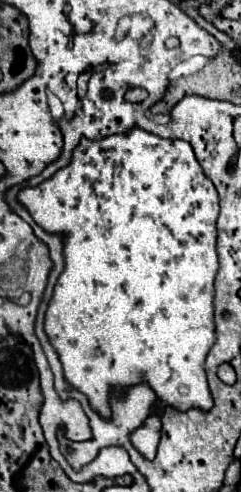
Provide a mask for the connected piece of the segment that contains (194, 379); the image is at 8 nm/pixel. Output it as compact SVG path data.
M131 128L123 134L107 136L99 142L81 138L77 148L73 150L71 162L57 170L55 176L51 176L47 182L41 182L35 188L23 188L19 192L19 202L25 206L25 210L33 216L33 220L51 234L63 234L63 258L65 258L65 270L61 272L53 298L49 302L49 308L45 312L45 330L51 346L59 354L59 360L63 364L63 374L67 382L79 392L83 392L95 412L99 412L105 420L111 416L107 394L111 394L111 386L131 386L131 382L151 382L151 390L155 390L155 396L161 398L159 406L175 406L175 410L189 410L191 406L199 406L199 410L211 410L213 398L207 386L203 362L207 358L207 352L215 344L215 324L213 324L213 280L218 272L219 261L217 248L217 228L215 222L219 216L219 195L213 182L203 174L193 148L185 140L173 140L173 138L159 138L151 132Z

